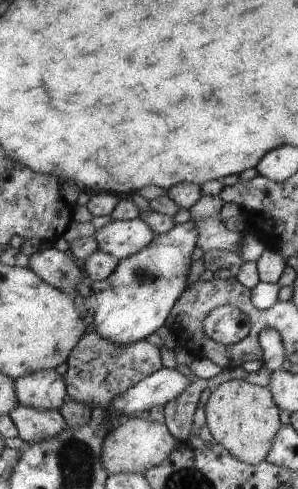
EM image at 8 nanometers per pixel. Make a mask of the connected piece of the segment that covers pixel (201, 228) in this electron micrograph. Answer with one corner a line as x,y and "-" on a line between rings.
218,215
196,221
196,230
199,232
198,246
204,253
209,250
231,250
240,255
243,233
227,229

